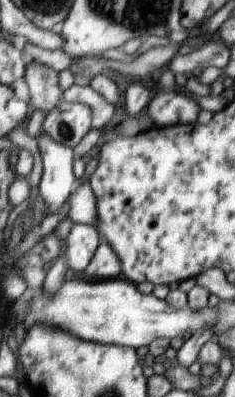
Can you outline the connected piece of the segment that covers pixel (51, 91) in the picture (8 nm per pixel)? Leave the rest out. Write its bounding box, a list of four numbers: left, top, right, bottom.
[24,61,61,113]

